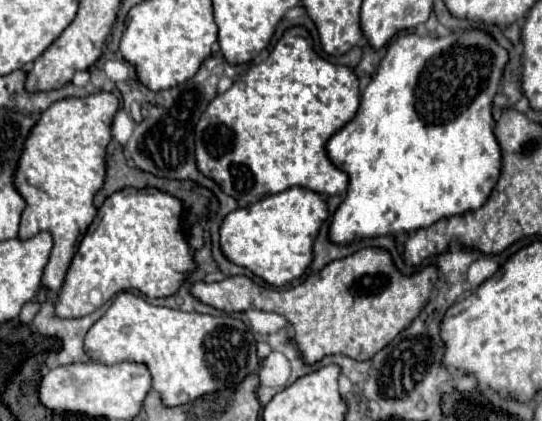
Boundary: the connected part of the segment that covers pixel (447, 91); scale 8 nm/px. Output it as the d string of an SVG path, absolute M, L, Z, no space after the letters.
M470 29L446 37L400 33L386 49L376 75L362 93L354 119L336 131L326 145L328 159L348 173L348 191L336 209L328 239L348 245L352 239L372 239L424 229L442 217L480 209L500 177L500 145L492 125L492 97L504 73L508 53L484 31Z

